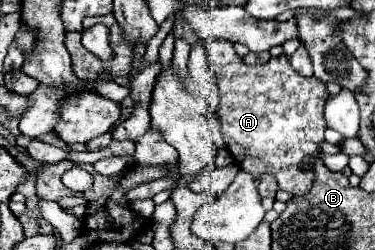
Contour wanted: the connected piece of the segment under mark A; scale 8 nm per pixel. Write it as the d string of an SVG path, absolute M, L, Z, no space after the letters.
M213 38L207 42L207 56L211 62L211 70L219 78L221 104L217 116L221 120L223 142L233 154L235 164L239 164L241 170L253 174L255 180L259 180L263 174L273 174L279 182L279 188L289 192L291 196L307 194L313 182L313 170L309 172L301 170L301 160L313 154L319 156L319 142L323 142L323 132L327 128L323 120L323 106L325 106L325 98L329 96L325 84L315 76L305 78L297 74L289 66L287 56L273 58L265 66L247 66L243 58L237 56L233 44L221 38Z

